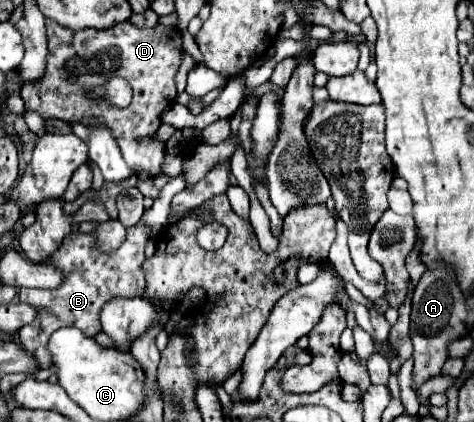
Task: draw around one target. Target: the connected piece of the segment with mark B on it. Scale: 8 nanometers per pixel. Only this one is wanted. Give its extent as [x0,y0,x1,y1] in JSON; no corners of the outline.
[19,175,185,369]

